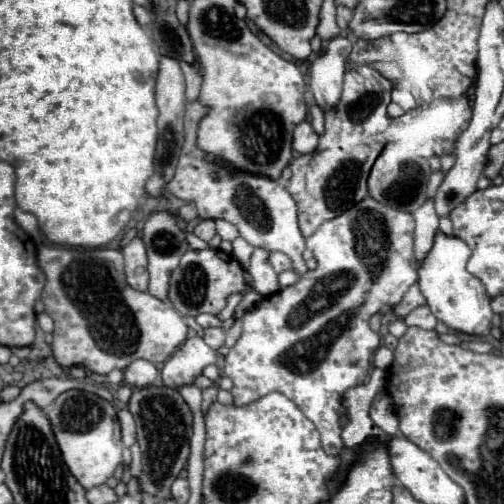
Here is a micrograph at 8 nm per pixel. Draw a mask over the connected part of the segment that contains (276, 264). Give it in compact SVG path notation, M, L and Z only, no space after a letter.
M271 252L269 260L271 260L271 266L273 266L275 272L285 272L285 270L293 268L291 258L287 254L283 254L283 252Z

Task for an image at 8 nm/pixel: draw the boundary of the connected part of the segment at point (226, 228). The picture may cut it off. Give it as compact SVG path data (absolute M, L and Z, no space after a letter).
M215 220L215 224L217 224L217 234L223 238L223 240L235 240L237 236L239 236L239 230L231 224L231 222L227 222L227 220Z

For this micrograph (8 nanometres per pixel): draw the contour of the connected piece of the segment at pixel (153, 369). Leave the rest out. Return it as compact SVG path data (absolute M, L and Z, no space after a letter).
M135 360L125 370L125 382L135 388L145 388L145 386L153 384L157 374L159 374L159 370L155 364L151 364L147 360Z

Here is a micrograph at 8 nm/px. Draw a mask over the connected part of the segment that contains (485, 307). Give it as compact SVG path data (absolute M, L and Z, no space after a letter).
M437 232L431 250L421 260L421 266L417 266L417 276L419 276L417 284L427 300L427 306L431 308L437 320L445 322L449 328L457 332L485 336L487 332L491 332L491 318L493 318L491 300L485 292L483 282L467 270L469 256L471 250L461 238Z

